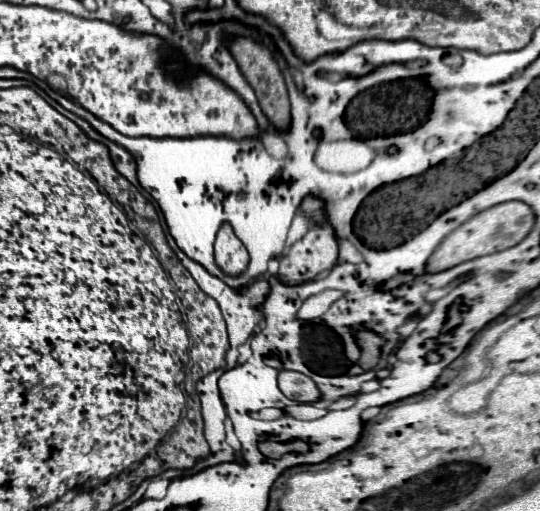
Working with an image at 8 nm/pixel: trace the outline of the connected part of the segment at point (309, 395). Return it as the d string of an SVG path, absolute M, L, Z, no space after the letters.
M280 370L278 386L288 398L296 402L316 402L320 398L316 384L306 374L300 374L300 372Z

